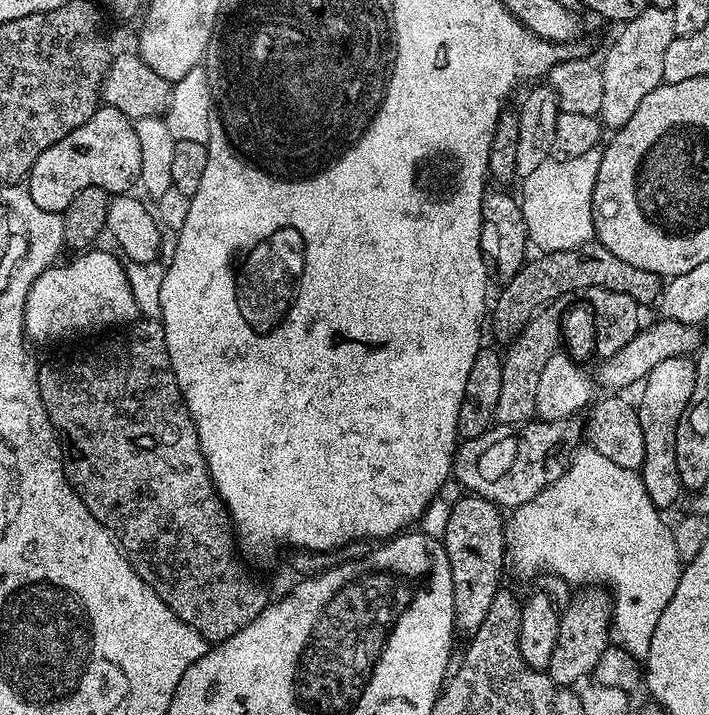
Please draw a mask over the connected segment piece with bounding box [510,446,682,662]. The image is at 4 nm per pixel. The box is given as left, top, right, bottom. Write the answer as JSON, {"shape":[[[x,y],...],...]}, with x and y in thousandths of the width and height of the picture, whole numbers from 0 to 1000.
{"shape":[[[819,624],[808,632],[793,669],[772,677],[748,702],[726,712],[724,722],[719,741],[725,744],[725,755],[721,754],[719,764],[725,766],[729,797],[748,806],[769,794],[801,817],[855,820],[863,841],[862,899],[883,909],[898,926],[913,924],[928,864],[934,864],[934,853],[939,853],[951,825],[956,825],[962,785],[956,764],[951,764],[948,738],[931,723],[935,722],[932,712],[917,702],[901,659],[879,656],[834,624]]]}

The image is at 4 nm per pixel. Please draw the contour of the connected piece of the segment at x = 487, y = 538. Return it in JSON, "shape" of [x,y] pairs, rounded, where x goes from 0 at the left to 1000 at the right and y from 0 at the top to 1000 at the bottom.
{"shape":[[[654,691],[654,695],[646,702],[643,699],[633,713],[633,729],[629,730],[623,754],[629,775],[635,780],[635,803],[640,808],[645,885],[671,884],[697,843],[697,831],[708,827],[705,799],[711,794],[714,727],[705,720],[707,712],[697,701],[664,691]]]}

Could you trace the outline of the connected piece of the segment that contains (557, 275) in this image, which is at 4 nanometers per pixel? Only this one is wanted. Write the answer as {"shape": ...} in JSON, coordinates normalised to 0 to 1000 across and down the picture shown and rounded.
{"shape":[[[845,338],[810,344],[810,350],[787,350],[757,357],[757,364],[746,362],[709,399],[705,410],[698,410],[697,424],[691,431],[691,453],[700,470],[709,478],[726,476],[728,469],[753,446],[770,427],[783,420],[801,417],[805,408],[822,410],[825,403],[867,406],[872,411],[889,411],[904,428],[924,427],[931,418],[934,389],[917,383],[917,378],[904,378],[901,372],[889,372],[855,350]]]}

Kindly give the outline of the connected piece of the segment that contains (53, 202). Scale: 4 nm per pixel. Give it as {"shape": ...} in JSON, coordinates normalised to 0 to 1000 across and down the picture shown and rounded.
{"shape":[[[137,150],[135,158],[110,182],[99,182],[87,199],[76,199],[71,210],[54,215],[54,227],[39,239],[37,262],[48,288],[89,299],[104,283],[104,271],[121,260],[138,260],[155,271],[175,271],[197,250],[200,204],[195,204],[192,175],[172,154]]]}

